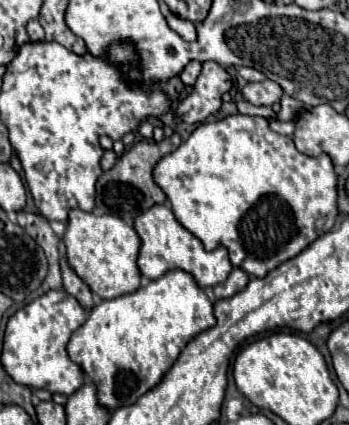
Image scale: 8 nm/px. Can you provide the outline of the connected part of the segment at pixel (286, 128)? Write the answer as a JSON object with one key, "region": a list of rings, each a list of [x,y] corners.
{"region":[[[273,119],[273,121],[269,123],[269,127],[271,127],[275,133],[279,133],[279,135],[287,135],[287,137],[291,137],[291,135],[293,135],[293,131],[295,131],[295,123],[293,123],[293,121],[281,123],[281,121]]]}

